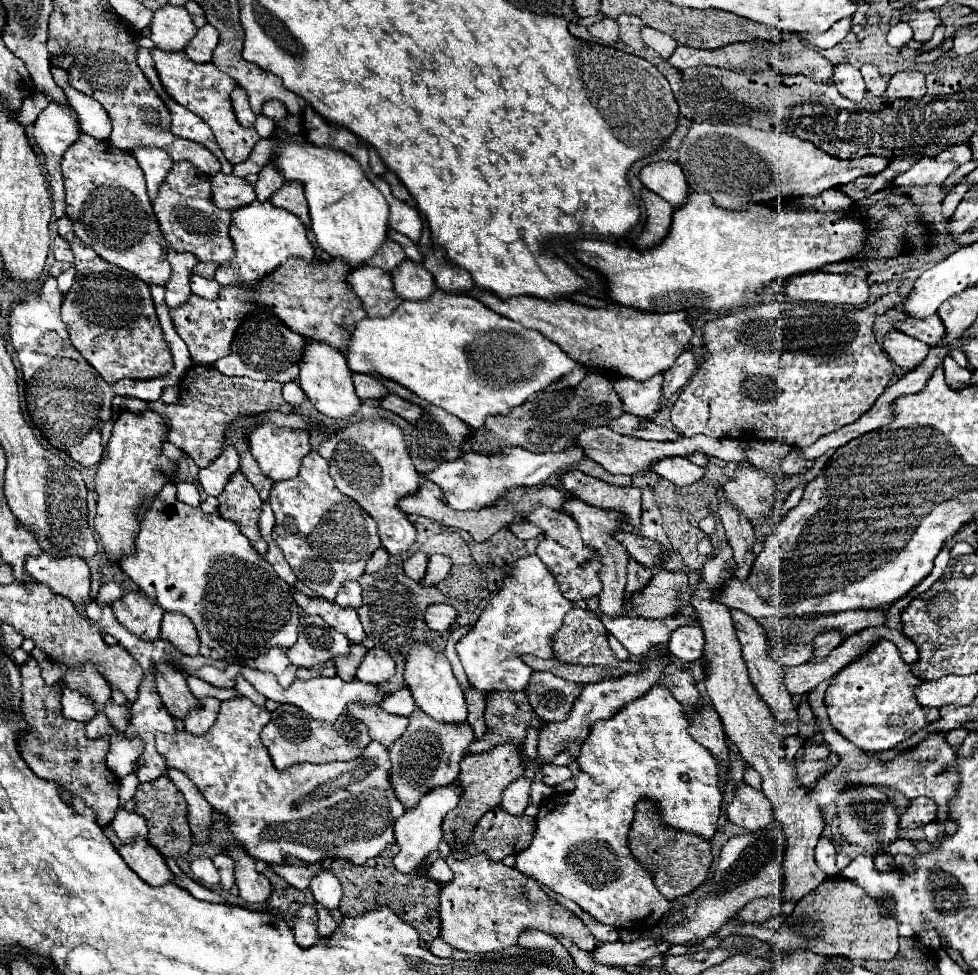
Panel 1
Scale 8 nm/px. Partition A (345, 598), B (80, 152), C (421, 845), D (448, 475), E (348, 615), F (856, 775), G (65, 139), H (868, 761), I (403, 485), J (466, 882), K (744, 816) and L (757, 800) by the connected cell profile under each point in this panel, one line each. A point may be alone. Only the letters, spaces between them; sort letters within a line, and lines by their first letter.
A
B
C
D
E
F H
G
I
J
K L

